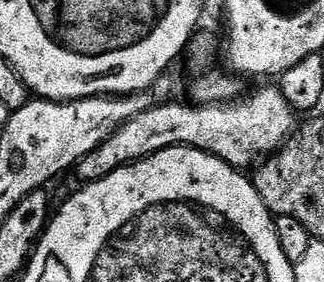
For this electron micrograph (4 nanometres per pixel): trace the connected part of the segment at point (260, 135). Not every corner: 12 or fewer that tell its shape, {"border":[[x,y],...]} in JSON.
{"border":[[276,85],[235,102],[131,116],[75,167],[82,183],[176,146],[238,168],[277,153],[299,114]]}

